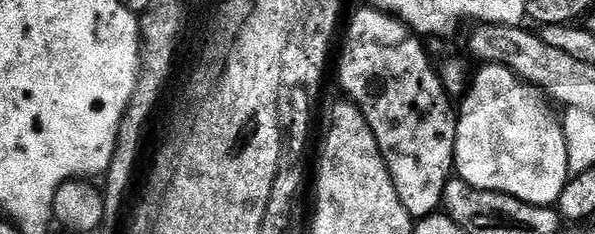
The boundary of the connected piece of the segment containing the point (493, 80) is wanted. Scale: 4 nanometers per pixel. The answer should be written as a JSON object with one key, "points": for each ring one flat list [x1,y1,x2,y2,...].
{"points":[[482,64,479,72,472,76,472,83,469,85,468,91,465,93,464,101,460,104,460,111,457,113,458,118,458,141,456,142,456,154,454,155,454,166,456,169,457,179,471,184,473,188,477,188,480,192,503,192,512,198,520,198,529,204,540,204,543,206,557,205,558,200,562,197,562,191,566,189,568,181,571,179,570,159,568,158,568,142,566,135,562,129,562,122,559,113,554,113,551,101,545,92,540,88,534,87,528,81,522,80,512,70,508,70,499,64]]}

